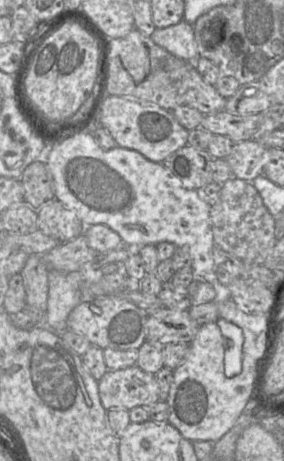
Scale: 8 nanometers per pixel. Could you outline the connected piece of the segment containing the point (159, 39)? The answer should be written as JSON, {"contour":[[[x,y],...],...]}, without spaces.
{"contour":[[[184,20],[167,28],[157,28],[150,38],[155,44],[184,61],[194,63],[199,58],[193,25]]]}

